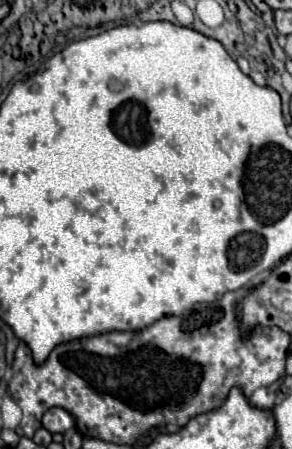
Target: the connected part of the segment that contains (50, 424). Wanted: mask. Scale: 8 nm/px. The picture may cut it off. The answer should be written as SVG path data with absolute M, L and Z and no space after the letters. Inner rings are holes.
M59 407L45 411L41 423L49 433L65 433L75 427L75 419L65 409L59 409Z

